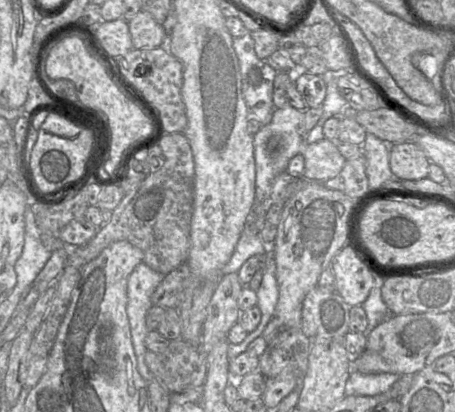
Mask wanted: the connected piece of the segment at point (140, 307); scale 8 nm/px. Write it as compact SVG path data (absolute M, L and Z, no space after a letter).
M145 263L138 264L127 281L127 315L130 324L131 340L137 359L140 375L150 382L155 377L145 362L145 337L149 332L146 313L153 306L151 296L165 275L152 270Z

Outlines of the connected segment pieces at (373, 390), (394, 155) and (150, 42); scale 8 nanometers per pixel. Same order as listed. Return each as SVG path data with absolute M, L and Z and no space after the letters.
M352 370L346 382L346 395L374 396L389 390L400 378L393 373L362 374Z
M414 141L390 146L389 164L399 180L418 180L428 177L430 160Z
M140 10L128 22L128 26L134 49L153 49L167 43L162 25L145 10Z

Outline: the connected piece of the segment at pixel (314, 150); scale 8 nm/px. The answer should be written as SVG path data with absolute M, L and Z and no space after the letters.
M326 138L305 144L301 154L305 163L303 177L311 181L334 178L340 173L346 161L338 150L337 141Z

